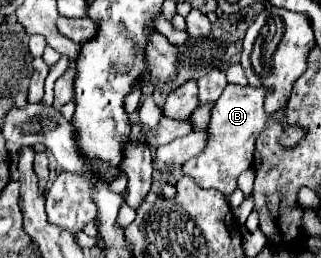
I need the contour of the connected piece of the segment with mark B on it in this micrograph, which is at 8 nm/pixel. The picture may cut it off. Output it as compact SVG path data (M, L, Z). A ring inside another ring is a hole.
M227 84L221 98L211 108L211 118L207 124L207 146L205 150L195 156L193 160L183 164L183 176L191 176L199 188L215 188L223 194L231 194L237 186L237 176L245 172L253 162L253 148L255 140L265 128L265 122L273 116L269 116L263 108L267 90L263 86L235 86ZM213 120L217 122L217 128L213 126Z

